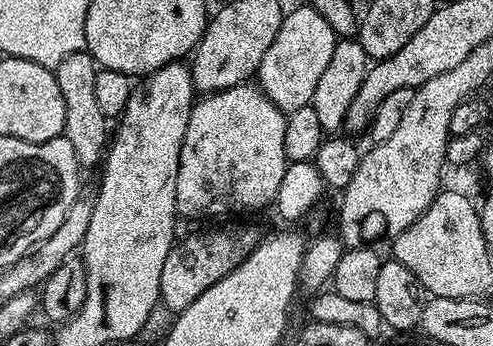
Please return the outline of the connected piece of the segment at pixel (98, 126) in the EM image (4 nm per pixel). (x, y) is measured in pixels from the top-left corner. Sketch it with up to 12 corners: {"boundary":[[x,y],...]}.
{"boundary":[[86,50],[53,67],[64,96],[62,134],[79,167],[97,167],[108,119],[96,100],[100,67]]}

